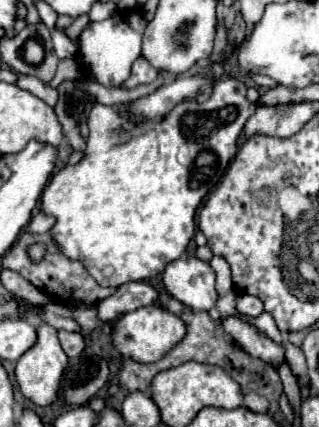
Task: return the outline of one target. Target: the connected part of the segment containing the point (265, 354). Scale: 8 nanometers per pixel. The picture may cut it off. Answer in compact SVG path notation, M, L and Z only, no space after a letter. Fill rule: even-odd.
M228 317L228 319L222 319L222 329L232 335L232 339L242 345L244 351L248 351L250 355L278 367L282 363L288 363L286 361L286 351L282 345L278 345L276 341L272 341L270 337L266 337L264 333L260 333L256 327L236 319L236 317Z

